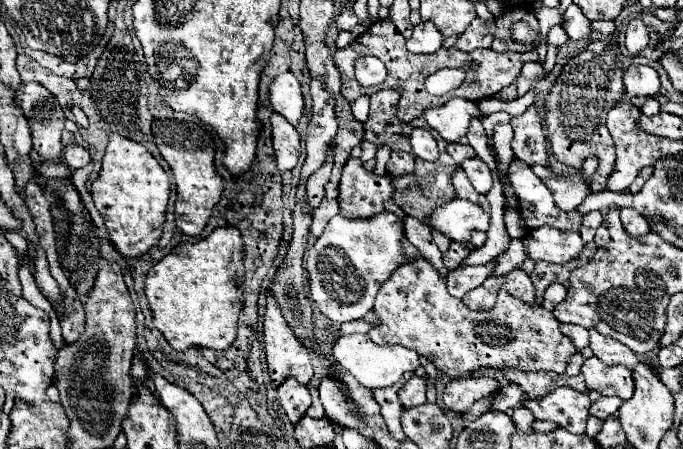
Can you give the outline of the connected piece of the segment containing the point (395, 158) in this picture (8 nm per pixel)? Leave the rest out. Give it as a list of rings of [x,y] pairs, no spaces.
[[[391,152],[391,158],[387,162],[387,174],[389,176],[405,176],[405,174],[411,174],[413,172],[413,166],[415,166],[415,156],[413,154],[407,154],[407,152]]]

